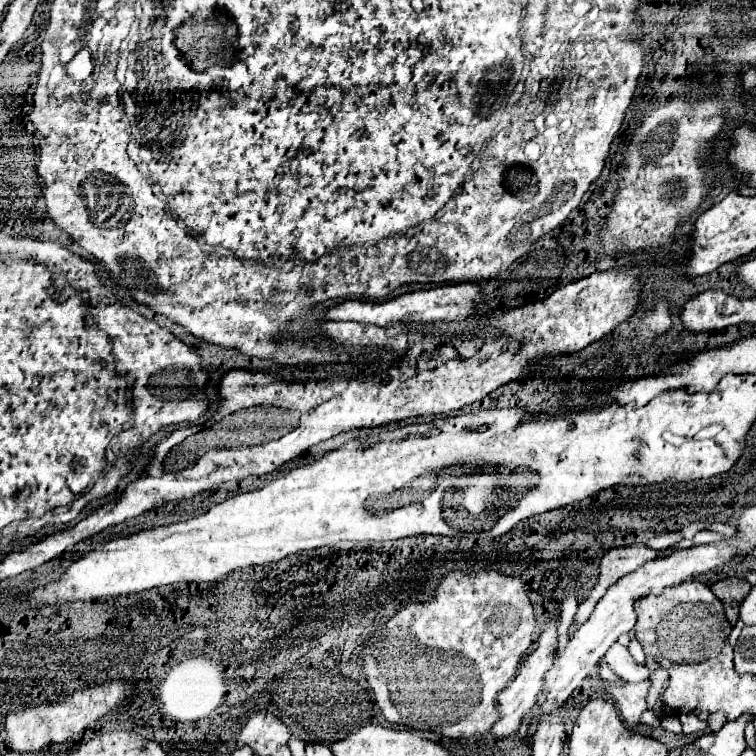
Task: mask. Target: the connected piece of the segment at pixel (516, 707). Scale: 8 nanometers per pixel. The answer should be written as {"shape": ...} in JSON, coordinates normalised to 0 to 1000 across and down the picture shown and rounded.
{"shape":[[[730,817],[722,828],[722,833],[717,836],[714,847],[712,847],[712,857],[706,860],[706,865],[698,865],[693,873],[690,873],[690,881],[688,881],[688,889],[683,894],[680,902],[675,902],[675,907],[659,921],[659,939],[661,939],[661,952],[656,955],[656,960],[651,960],[651,974],[653,976],[672,976],[677,974],[690,952],[704,942],[704,937],[709,934],[709,926],[712,926],[712,918],[717,913],[717,905],[720,905],[720,892],[730,884],[730,876],[733,876],[733,862],[735,862],[735,852],[738,852],[738,817]]]}

